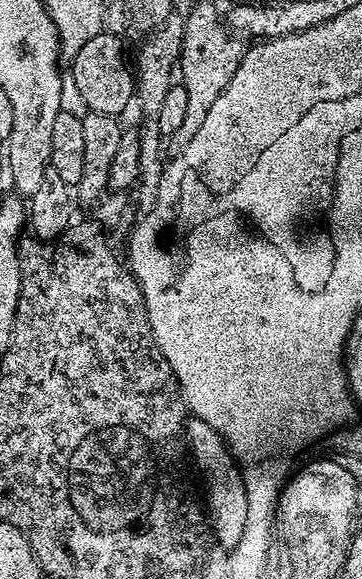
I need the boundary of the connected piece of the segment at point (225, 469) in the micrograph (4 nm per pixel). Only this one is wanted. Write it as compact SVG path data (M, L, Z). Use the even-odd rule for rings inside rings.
M196 418L186 419L185 443L196 471L198 468L205 479L205 492L209 495L207 519L213 533L226 550L234 548L239 542L240 534L243 534L243 522L247 520L245 477L242 476L240 467L224 438L211 426L207 426L207 422Z

